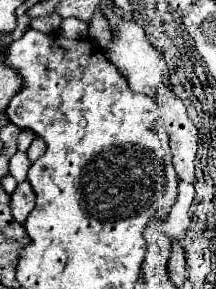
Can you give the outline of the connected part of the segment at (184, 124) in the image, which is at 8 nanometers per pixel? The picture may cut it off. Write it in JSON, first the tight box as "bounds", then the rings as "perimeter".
{"bounds":[154,94,198,184],"perimeter":[[[158,94],[162,106],[162,120],[156,122],[154,130],[166,130],[170,136],[170,148],[174,154],[174,168],[182,182],[194,184],[194,158],[198,148],[196,126],[186,114],[186,106],[174,94]]]}

